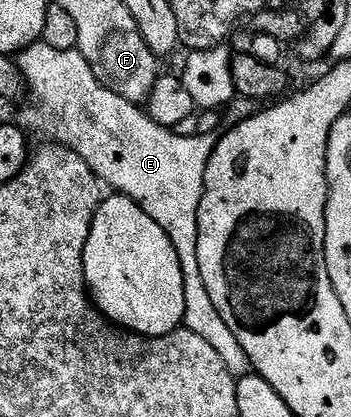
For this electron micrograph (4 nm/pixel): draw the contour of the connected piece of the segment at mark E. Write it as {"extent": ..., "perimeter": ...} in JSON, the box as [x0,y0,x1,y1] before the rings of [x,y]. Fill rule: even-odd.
{"extent":[17,40,251,378],"perimeter":[[[40,40],[21,51],[17,63],[27,82],[29,96],[36,102],[36,106],[24,112],[24,120],[44,130],[52,143],[77,152],[104,187],[134,200],[165,228],[169,240],[173,240],[173,248],[177,248],[185,276],[183,326],[206,340],[234,378],[244,378],[251,370],[249,356],[245,356],[245,348],[241,348],[237,336],[229,332],[229,324],[221,320],[221,312],[217,312],[209,288],[201,280],[201,264],[197,264],[199,205],[216,135],[199,133],[199,118],[195,116],[181,120],[173,128],[157,124],[142,105],[102,86],[97,76],[93,76],[89,60],[85,60],[78,48],[57,52],[57,48],[49,48],[49,44]]]}

